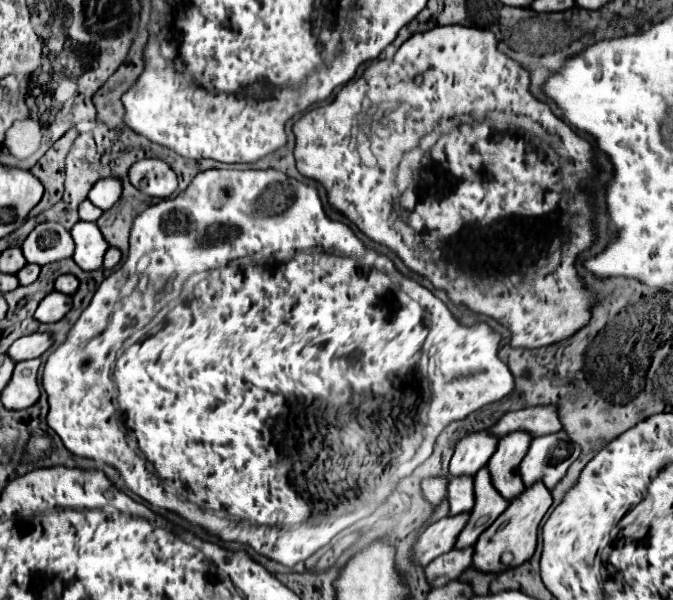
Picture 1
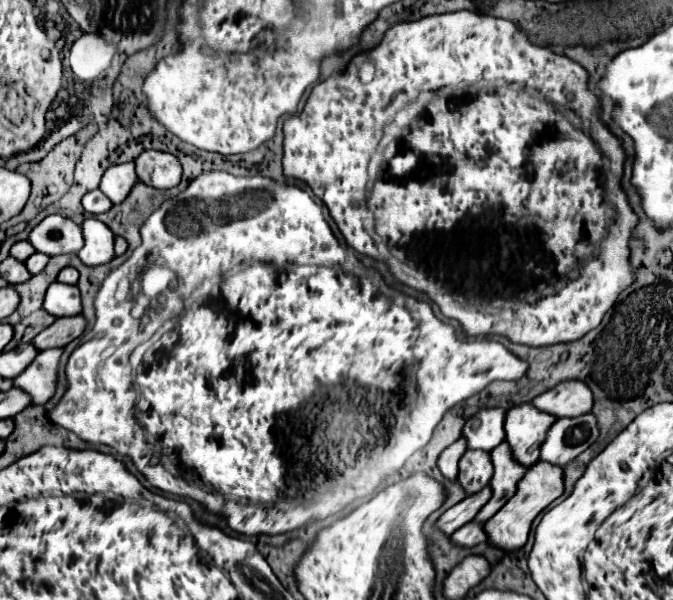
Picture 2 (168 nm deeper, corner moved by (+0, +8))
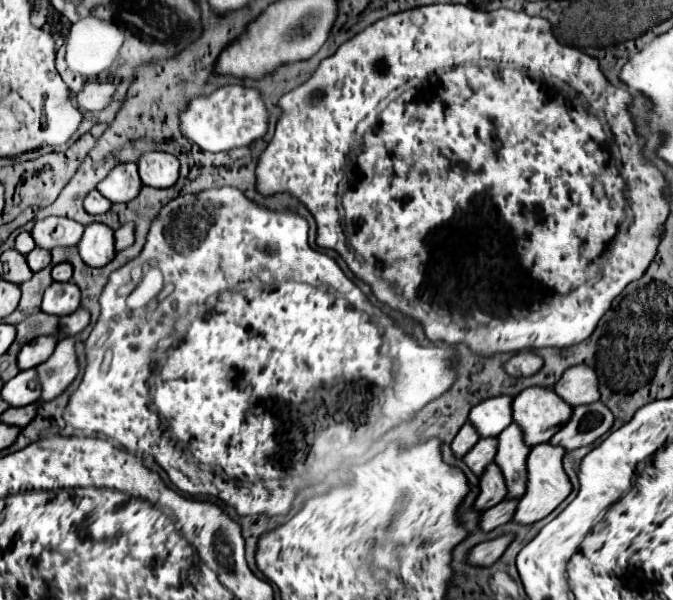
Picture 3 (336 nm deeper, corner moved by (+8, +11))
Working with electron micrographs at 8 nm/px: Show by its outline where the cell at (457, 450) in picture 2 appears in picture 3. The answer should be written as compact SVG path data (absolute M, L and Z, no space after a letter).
M466 423L458 433L456 433L456 437L454 437L454 441L452 441L452 453L454 453L454 457L464 457L466 455L466 451L470 451L472 449L472 445L478 441L480 437L476 435L476 431L474 431L474 427L470 425L470 423Z

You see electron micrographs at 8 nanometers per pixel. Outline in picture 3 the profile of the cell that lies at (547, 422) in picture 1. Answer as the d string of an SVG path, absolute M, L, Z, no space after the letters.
M574 365L566 369L562 379L554 385L554 391L570 407L588 405L600 399L596 373L588 365Z

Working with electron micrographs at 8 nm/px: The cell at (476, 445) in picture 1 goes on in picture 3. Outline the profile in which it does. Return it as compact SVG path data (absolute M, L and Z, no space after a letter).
M492 397L470 411L470 423L480 437L496 437L512 423L512 397Z

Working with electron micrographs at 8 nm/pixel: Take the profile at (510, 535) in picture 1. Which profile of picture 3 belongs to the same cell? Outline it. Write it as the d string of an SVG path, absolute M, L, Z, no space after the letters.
M540 443L540 445L536 445L530 451L528 461L526 461L526 467L528 467L526 493L520 497L520 501L516 505L516 511L514 511L514 517L512 517L514 523L532 525L532 523L544 519L548 513L552 513L570 495L572 485L570 485L568 475L562 469L562 457L564 457L564 453L566 451L562 447L554 447L550 443Z

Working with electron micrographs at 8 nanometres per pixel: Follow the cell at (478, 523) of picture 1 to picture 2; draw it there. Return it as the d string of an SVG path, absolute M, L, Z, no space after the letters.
M502 442L492 450L492 464L494 464L494 476L490 480L490 486L494 494L492 500L476 516L476 520L484 522L488 522L510 500L510 496L516 494L516 486L526 472L526 468L514 460L512 448L506 442Z

